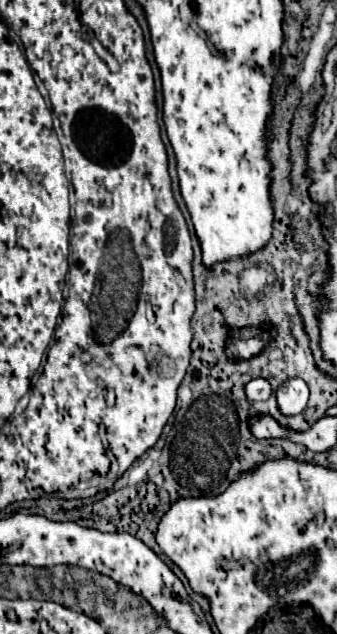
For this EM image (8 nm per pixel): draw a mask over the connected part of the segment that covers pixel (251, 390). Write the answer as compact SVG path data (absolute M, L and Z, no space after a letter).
M256 378L256 380L250 380L250 384L246 384L246 394L250 400L258 402L258 400L266 400L272 394L272 388L270 388L268 380Z

